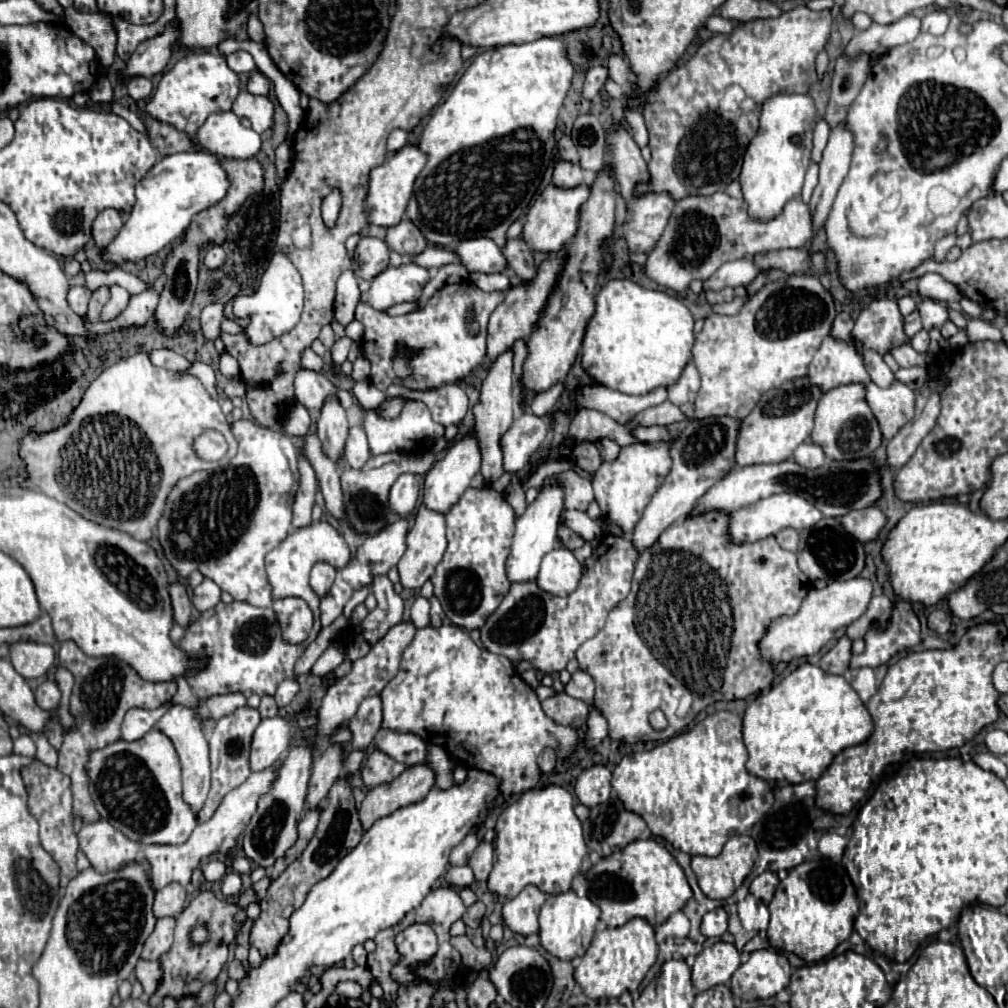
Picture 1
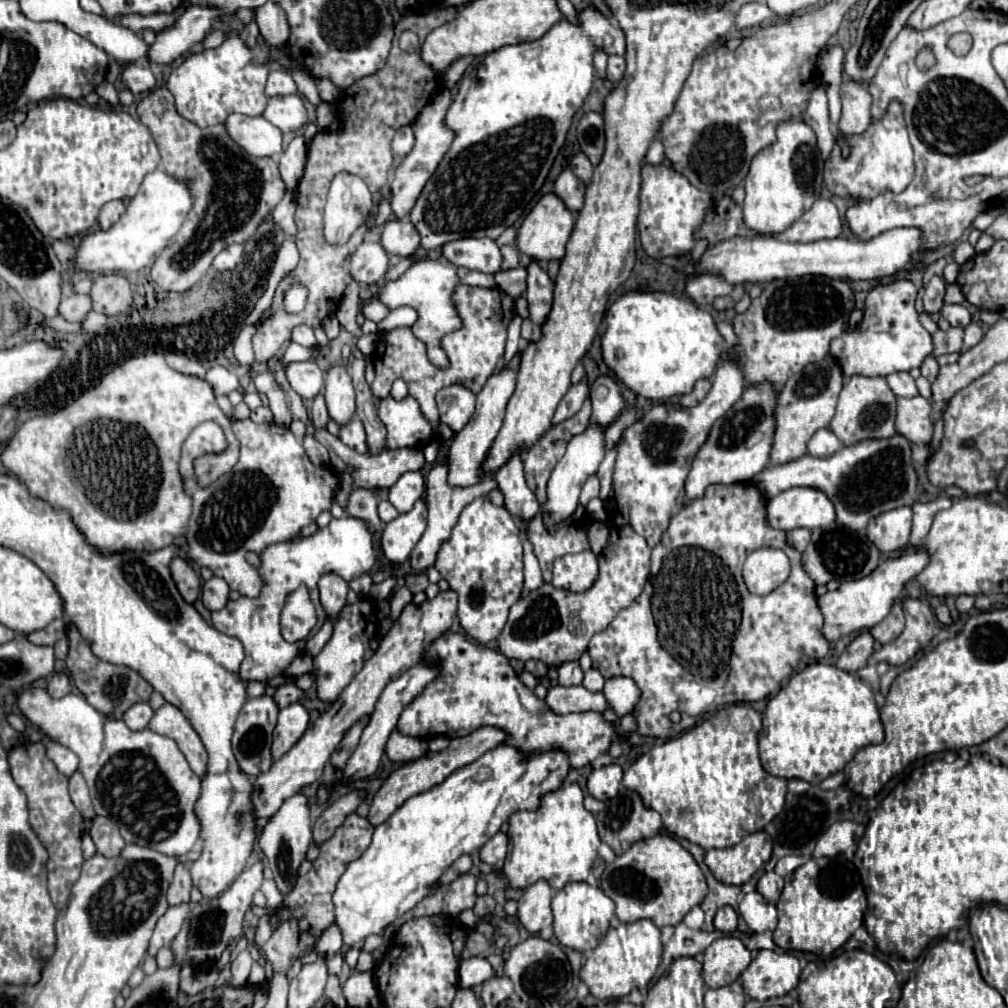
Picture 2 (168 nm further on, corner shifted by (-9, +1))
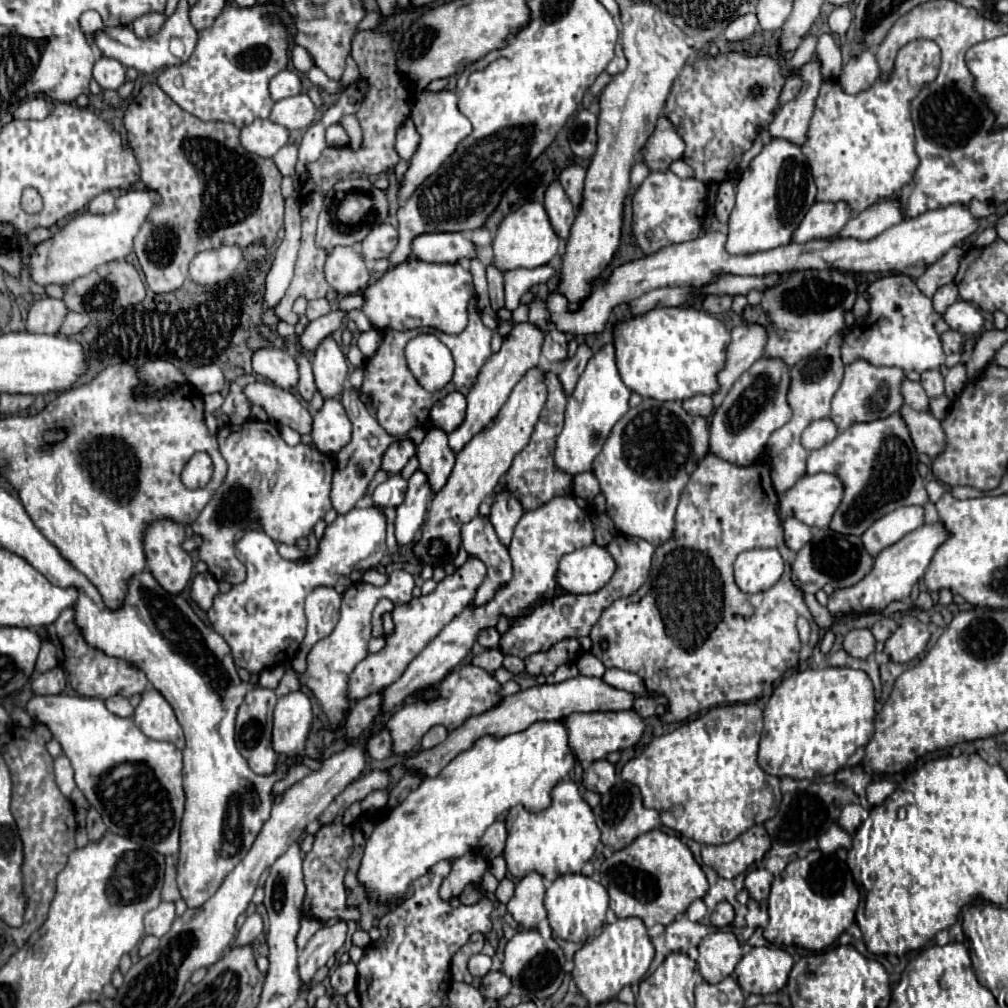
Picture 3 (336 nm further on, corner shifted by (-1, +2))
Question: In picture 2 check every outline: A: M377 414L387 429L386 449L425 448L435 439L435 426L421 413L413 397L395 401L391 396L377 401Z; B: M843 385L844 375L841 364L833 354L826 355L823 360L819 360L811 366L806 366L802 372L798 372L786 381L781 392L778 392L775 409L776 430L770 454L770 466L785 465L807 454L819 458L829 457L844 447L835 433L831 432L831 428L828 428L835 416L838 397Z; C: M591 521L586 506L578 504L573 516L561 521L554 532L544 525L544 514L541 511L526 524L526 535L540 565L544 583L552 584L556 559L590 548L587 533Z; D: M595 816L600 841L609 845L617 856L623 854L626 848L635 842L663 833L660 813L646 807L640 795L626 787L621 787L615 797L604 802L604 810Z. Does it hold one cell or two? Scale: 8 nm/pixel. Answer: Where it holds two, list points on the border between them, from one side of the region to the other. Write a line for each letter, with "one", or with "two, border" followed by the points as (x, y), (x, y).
A: one
B: two, border (827, 428), (819, 428), (810, 437), (806, 445), (808, 453)
C: one
D: one

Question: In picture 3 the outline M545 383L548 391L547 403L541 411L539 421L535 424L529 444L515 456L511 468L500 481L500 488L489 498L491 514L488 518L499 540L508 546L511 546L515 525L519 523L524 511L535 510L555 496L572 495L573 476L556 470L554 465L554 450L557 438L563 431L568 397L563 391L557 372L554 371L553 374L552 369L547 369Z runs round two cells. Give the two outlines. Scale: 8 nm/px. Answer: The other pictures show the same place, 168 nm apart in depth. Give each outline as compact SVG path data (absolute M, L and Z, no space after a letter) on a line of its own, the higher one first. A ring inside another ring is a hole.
M547 369L545 383L548 391L547 403L541 411L539 421L535 424L529 444L515 456L511 468L507 471L504 479L500 481L500 488L511 490L523 506L524 511L535 510L555 496L572 495L573 476L556 470L554 465L554 450L557 438L563 431L568 397L563 391L557 372L554 371L553 374L552 369Z
M498 488L489 498L491 514L488 518L495 528L499 540L511 546L515 525L523 516L524 509L516 496L509 489Z

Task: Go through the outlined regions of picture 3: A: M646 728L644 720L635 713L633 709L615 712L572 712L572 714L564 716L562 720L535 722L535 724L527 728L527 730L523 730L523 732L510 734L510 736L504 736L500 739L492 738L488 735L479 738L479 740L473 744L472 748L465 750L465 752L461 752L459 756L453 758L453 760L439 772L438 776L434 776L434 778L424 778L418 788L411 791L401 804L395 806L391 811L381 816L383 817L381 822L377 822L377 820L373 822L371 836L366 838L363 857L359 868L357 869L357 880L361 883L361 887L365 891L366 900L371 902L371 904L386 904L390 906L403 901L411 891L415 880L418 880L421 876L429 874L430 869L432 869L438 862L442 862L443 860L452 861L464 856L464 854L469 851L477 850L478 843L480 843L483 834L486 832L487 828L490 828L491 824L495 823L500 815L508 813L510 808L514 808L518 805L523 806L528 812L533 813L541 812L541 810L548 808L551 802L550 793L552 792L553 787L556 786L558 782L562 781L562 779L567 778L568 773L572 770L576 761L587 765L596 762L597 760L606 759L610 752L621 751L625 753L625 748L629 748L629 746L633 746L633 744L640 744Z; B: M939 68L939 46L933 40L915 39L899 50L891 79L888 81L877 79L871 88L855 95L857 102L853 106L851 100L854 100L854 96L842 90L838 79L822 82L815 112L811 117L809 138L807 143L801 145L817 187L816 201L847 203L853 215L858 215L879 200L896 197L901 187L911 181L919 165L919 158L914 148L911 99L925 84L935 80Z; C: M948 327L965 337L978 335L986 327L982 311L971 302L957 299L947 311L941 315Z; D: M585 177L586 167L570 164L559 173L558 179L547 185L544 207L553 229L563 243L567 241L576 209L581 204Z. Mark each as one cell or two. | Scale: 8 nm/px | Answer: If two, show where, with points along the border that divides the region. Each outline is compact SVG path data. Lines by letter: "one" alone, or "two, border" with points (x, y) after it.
A: two, border (562, 720), (567, 735), (568, 748), (576, 760)
B: one
C: one
D: two, border (558, 178), (566, 194), (575, 209)

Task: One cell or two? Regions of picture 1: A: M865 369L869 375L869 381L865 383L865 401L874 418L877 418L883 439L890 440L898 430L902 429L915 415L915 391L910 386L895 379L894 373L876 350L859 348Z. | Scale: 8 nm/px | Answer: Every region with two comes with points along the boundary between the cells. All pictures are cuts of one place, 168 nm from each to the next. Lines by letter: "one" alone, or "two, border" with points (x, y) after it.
A: two, border (894, 378), (885, 387), (869, 381)

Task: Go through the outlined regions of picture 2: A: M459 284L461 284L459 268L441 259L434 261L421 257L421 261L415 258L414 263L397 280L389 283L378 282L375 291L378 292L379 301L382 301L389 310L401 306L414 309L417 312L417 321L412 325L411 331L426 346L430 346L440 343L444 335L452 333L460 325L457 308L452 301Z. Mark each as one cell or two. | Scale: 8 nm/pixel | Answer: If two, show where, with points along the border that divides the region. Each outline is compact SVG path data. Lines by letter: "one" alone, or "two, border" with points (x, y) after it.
A: one

